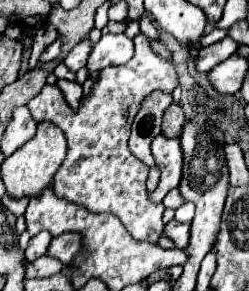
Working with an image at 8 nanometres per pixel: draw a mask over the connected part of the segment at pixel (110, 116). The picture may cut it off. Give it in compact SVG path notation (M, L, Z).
M139 33L133 39L135 55L129 63L119 67L107 67L99 73L91 93L81 97L77 111L65 101L65 95L57 85L45 85L37 97L29 101L29 111L35 121L51 121L67 135L67 157L53 179L53 191L57 197L87 207L93 213L115 213L129 235L137 241L149 241L157 245L163 233L163 203L151 203L147 199L147 175L149 167L131 155L127 141L133 117L137 115L145 95L153 91L173 93L177 87L177 73L173 63L157 55L147 35Z

